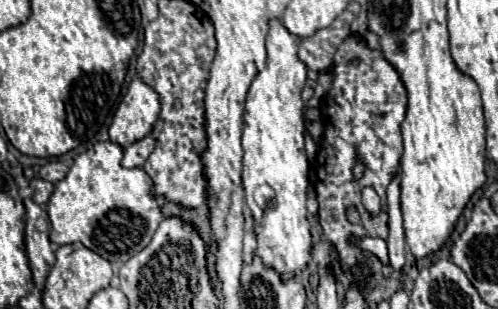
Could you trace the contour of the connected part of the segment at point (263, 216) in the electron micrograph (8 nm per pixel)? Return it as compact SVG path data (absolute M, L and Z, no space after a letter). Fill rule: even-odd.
M272 18L266 34L266 70L258 72L254 78L248 98L246 98L246 114L244 114L244 132L242 132L242 148L244 148L244 168L242 182L246 192L246 204L256 220L256 238L258 238L258 256L262 256L266 266L276 268L282 276L300 276L300 272L310 262L312 234L310 222L306 218L306 190L308 190L308 158L304 152L304 102L302 88L306 84L308 66L298 58L300 38L290 34L280 18Z

